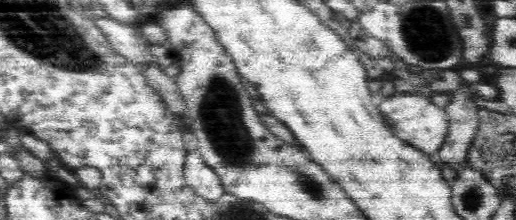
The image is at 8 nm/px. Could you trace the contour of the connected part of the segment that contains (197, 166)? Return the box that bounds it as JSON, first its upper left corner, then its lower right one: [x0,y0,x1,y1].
[184,152,226,202]

